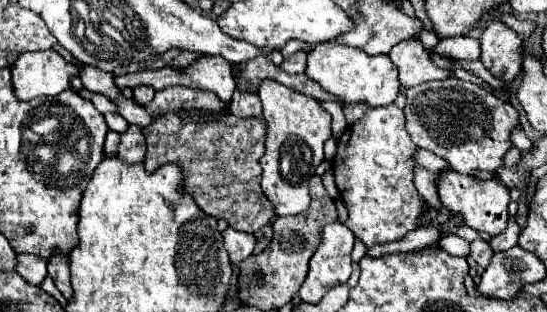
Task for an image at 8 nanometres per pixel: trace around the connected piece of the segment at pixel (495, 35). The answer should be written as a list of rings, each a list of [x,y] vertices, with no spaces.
[[[490,23],[480,37],[482,65],[504,83],[512,83],[522,69],[522,39],[504,23]]]

